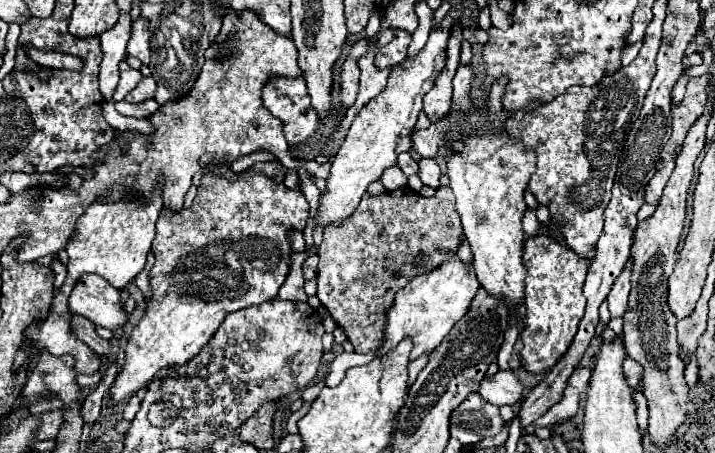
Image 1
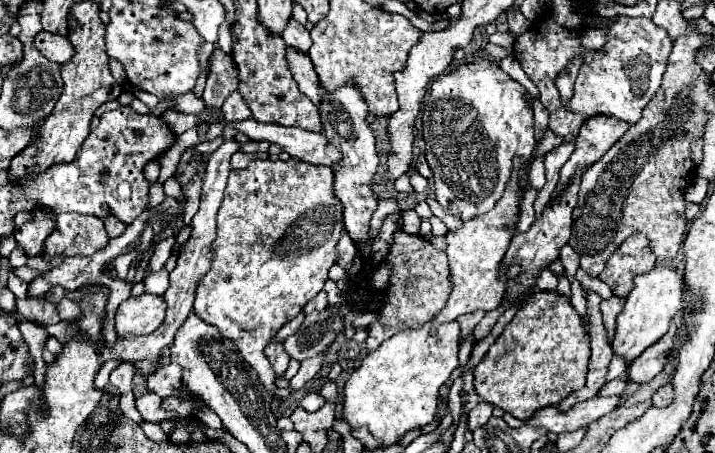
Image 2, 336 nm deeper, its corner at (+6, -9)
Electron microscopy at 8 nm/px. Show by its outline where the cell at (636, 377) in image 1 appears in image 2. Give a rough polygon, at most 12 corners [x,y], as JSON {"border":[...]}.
{"border":[[664,385],[654,395],[654,407],[666,407],[674,401],[674,387]]}

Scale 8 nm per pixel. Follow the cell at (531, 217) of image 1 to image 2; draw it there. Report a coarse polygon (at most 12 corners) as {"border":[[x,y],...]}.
{"border":[[542,271],[536,279],[538,291],[554,291],[558,277]]}

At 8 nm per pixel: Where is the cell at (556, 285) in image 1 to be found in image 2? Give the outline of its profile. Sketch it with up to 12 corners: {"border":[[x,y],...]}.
{"border":[[536,291],[474,369],[524,421],[586,383],[588,333]]}

